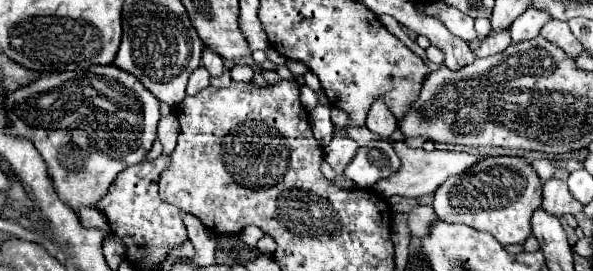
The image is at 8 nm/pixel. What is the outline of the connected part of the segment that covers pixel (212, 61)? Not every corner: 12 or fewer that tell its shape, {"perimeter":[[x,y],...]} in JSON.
{"perimeter":[[203,48],[201,62],[211,76],[223,74],[219,54]]}

